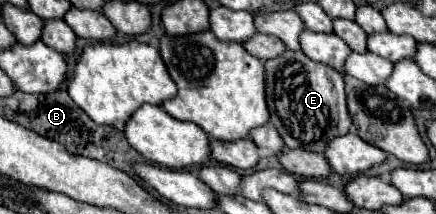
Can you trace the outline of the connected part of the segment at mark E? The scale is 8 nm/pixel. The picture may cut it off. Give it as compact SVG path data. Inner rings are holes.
M302 50L282 54L278 58L270 58L264 62L266 66L266 102L270 106L270 122L276 126L280 136L284 138L290 150L308 150L324 154L328 142L338 138L340 134L348 134L352 126L352 118L346 106L346 92L344 92L344 78L326 64L312 62Z

